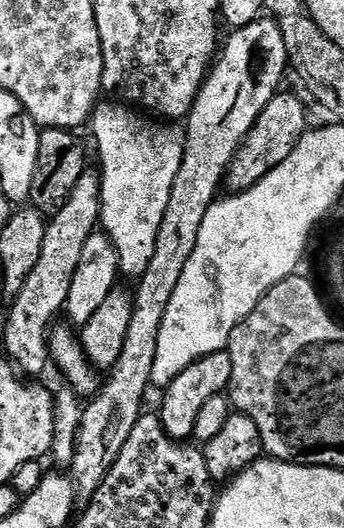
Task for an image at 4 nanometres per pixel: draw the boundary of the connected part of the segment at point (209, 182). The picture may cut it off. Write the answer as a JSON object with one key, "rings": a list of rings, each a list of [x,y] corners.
{"rings":[[[259,18],[248,26],[233,29],[229,35],[227,40],[225,37],[207,78],[198,91],[190,115],[184,121],[186,149],[180,174],[176,174],[176,182],[168,198],[168,210],[164,210],[164,222],[160,222],[160,234],[156,234],[156,254],[152,254],[152,262],[148,264],[148,270],[137,281],[138,292],[133,293],[134,310],[132,322],[128,324],[128,335],[124,338],[124,350],[120,350],[120,356],[116,359],[114,367],[109,369],[107,376],[110,377],[107,380],[105,377],[96,395],[82,409],[82,421],[78,427],[78,441],[74,447],[72,465],[74,491],[77,499],[82,502],[89,502],[96,494],[96,490],[100,490],[108,470],[112,470],[116,458],[120,458],[120,450],[124,450],[124,442],[128,442],[132,434],[132,426],[136,426],[139,416],[143,415],[142,399],[145,398],[146,391],[151,391],[152,388],[150,382],[152,362],[156,362],[156,344],[160,342],[160,326],[164,322],[168,302],[172,302],[172,294],[176,294],[176,286],[180,286],[180,274],[184,274],[184,266],[188,266],[188,258],[192,258],[192,250],[196,250],[196,238],[200,238],[200,226],[204,226],[204,214],[208,214],[215,200],[219,199],[218,187],[220,189],[223,187],[234,156],[246,141],[246,135],[252,130],[256,118],[260,118],[264,106],[268,106],[270,99],[278,95],[283,87],[282,75],[288,72],[286,47],[277,20]]]}

